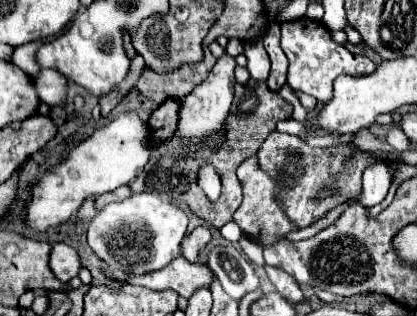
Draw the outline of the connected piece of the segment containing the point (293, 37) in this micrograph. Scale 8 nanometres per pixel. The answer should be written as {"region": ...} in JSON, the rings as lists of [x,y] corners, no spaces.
{"region":[[[309,18],[281,24],[281,48],[289,60],[287,84],[297,92],[315,96],[319,104],[325,104],[331,100],[331,90],[337,76],[341,74],[361,76],[375,70],[375,64],[371,58],[361,56],[361,54],[351,54],[345,46],[331,40],[331,34],[325,28],[325,24],[317,20],[309,20]]]}

